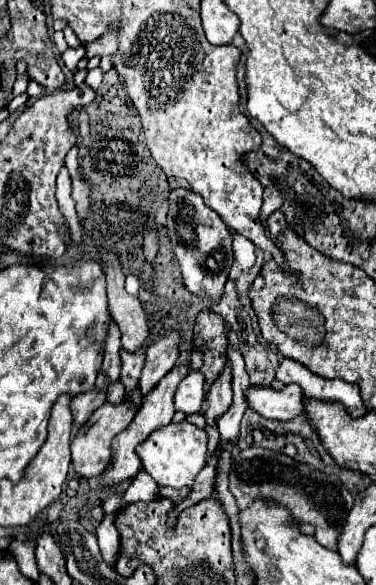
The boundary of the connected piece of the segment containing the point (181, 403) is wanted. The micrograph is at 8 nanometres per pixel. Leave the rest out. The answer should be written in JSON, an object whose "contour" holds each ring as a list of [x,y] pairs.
{"contour":[[[190,371],[178,385],[174,395],[176,411],[186,415],[198,413],[204,405],[204,375],[200,371]]]}

